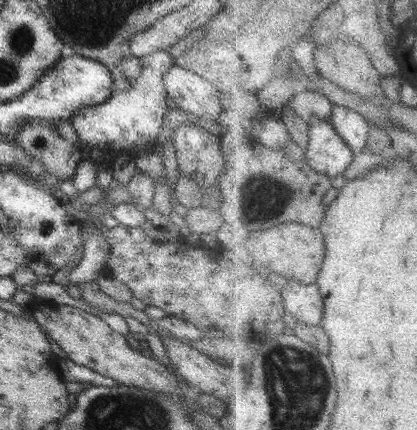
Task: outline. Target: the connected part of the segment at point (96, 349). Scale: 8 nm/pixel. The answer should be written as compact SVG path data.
M41 300L29 303L26 309L31 312L33 319L44 328L48 336L58 343L58 346L66 353L67 358L76 364L91 368L94 372L113 378L118 383L129 387L181 397L178 375L173 369L162 365L156 358L149 358L142 355L141 352L132 350L126 336L112 330L96 314L88 314L80 308Z

